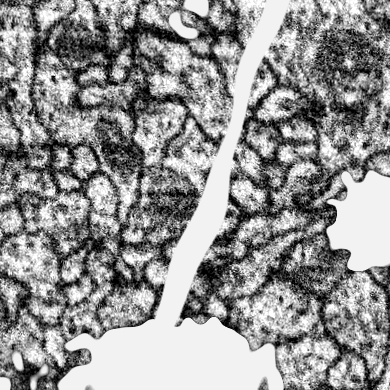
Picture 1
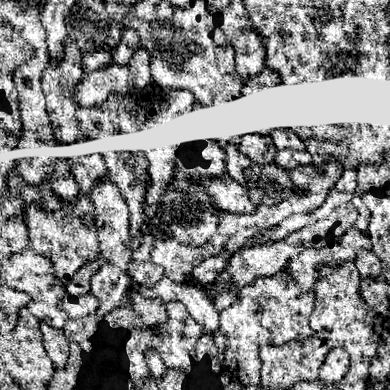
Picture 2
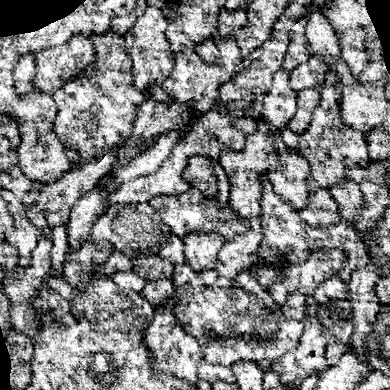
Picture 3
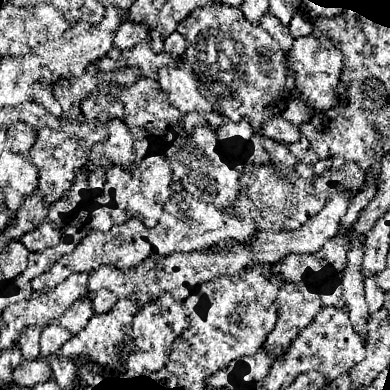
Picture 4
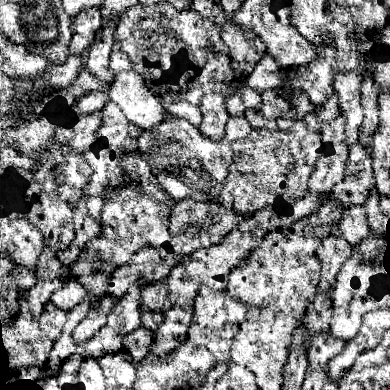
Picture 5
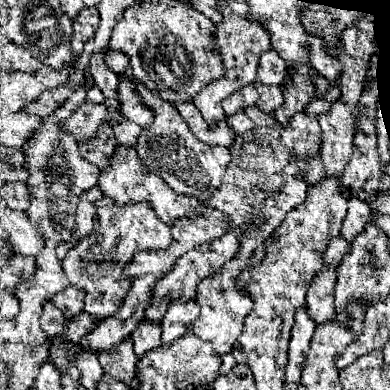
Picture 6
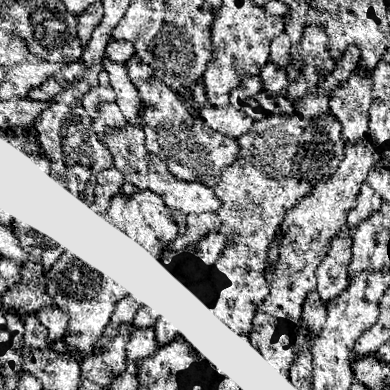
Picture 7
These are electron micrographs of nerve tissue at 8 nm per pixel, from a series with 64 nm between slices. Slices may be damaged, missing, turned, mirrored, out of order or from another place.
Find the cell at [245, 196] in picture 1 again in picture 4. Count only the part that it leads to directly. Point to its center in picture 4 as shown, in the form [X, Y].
[205, 173]

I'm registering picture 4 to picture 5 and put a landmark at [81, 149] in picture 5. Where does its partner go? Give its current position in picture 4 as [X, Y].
[107, 110]

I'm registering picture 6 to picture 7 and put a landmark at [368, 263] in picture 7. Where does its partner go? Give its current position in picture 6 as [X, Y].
[362, 269]

